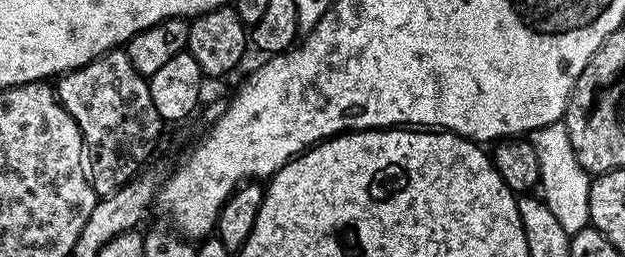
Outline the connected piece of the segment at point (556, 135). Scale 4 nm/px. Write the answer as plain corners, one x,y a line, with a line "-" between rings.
554,121
533,130
529,134
532,147
536,147
536,159
540,159
540,196
546,202
548,211
556,215
560,227
568,234
579,233
590,225
588,211
588,195
590,194
591,174
580,167
580,159
576,159
576,151
572,151
572,139
568,139
568,131
562,121

